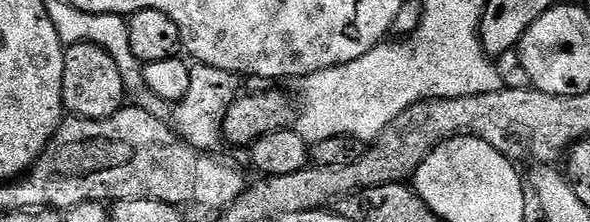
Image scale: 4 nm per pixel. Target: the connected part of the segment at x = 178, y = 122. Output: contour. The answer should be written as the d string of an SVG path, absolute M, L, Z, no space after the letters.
M197 62L193 63L189 70L190 92L171 109L168 120L169 126L179 138L200 153L213 156L221 155L219 153L226 146L223 133L225 112L239 97L240 91L238 90L240 82L242 82L241 77L230 73L228 70Z

